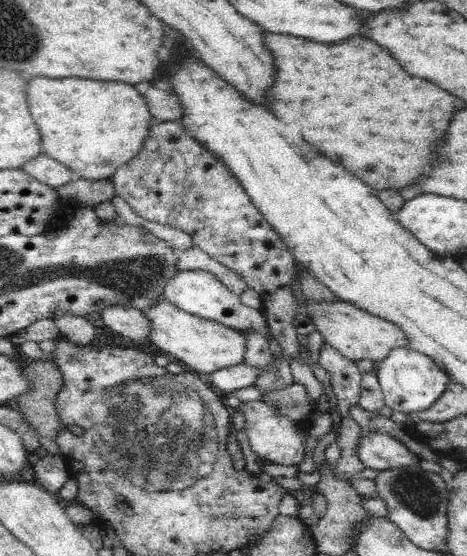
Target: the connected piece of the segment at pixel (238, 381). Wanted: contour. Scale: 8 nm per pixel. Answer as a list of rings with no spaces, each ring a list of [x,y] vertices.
[[[241,364],[206,374],[205,378],[213,388],[221,389],[227,395],[237,391],[238,388],[251,387],[259,374],[258,369]]]

